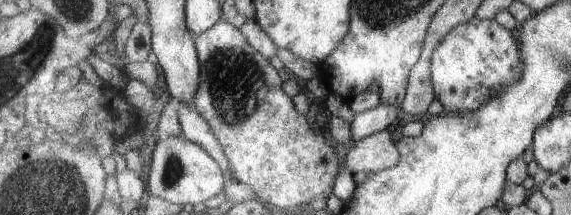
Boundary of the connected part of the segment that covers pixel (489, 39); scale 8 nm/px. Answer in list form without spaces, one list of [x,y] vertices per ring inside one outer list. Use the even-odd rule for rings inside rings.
[[[477,16],[470,22],[456,26],[433,54],[433,71],[437,99],[444,103],[447,114],[465,114],[482,109],[495,97],[520,82],[525,65],[520,44],[514,34],[498,20],[481,20]]]

